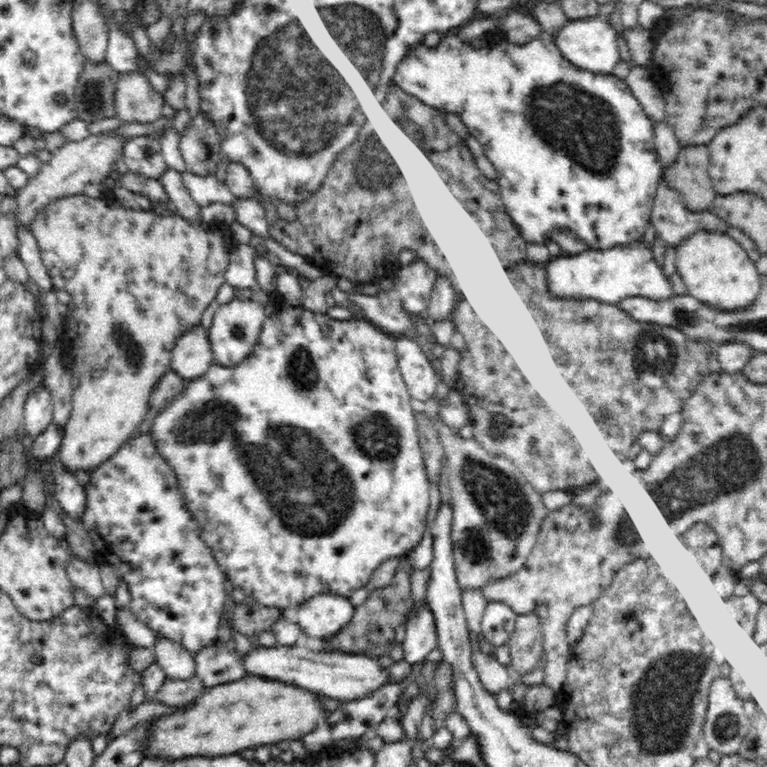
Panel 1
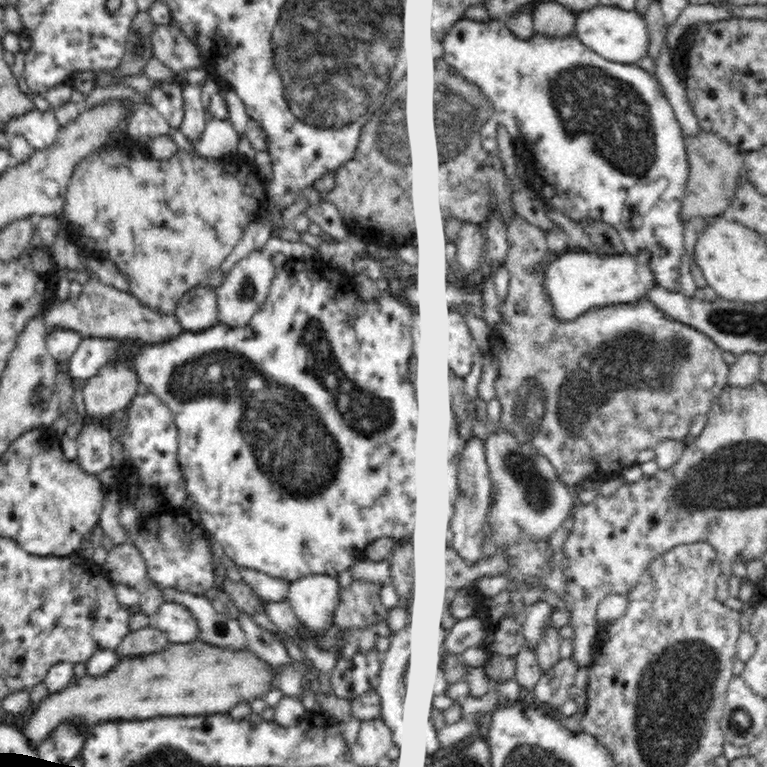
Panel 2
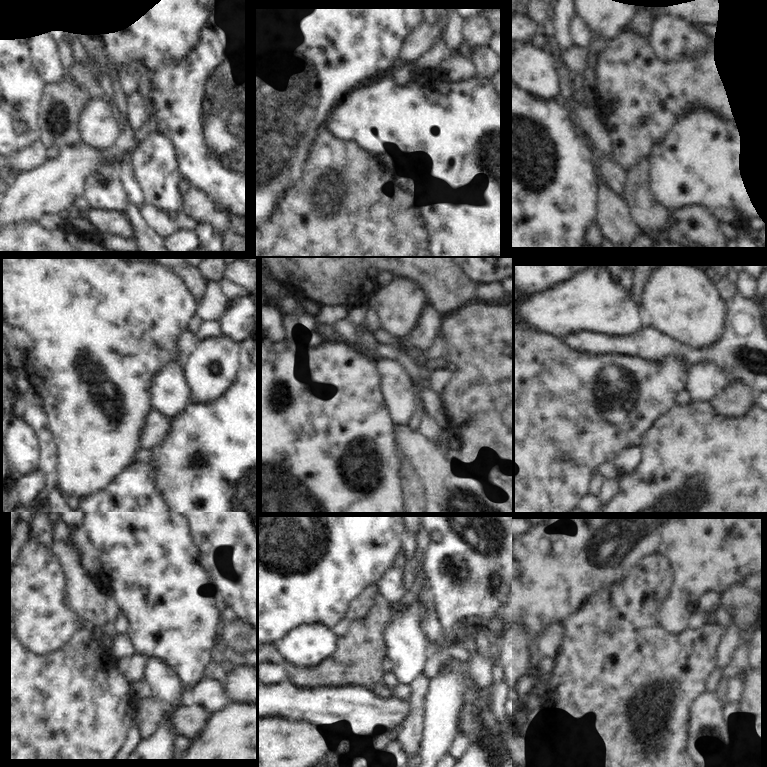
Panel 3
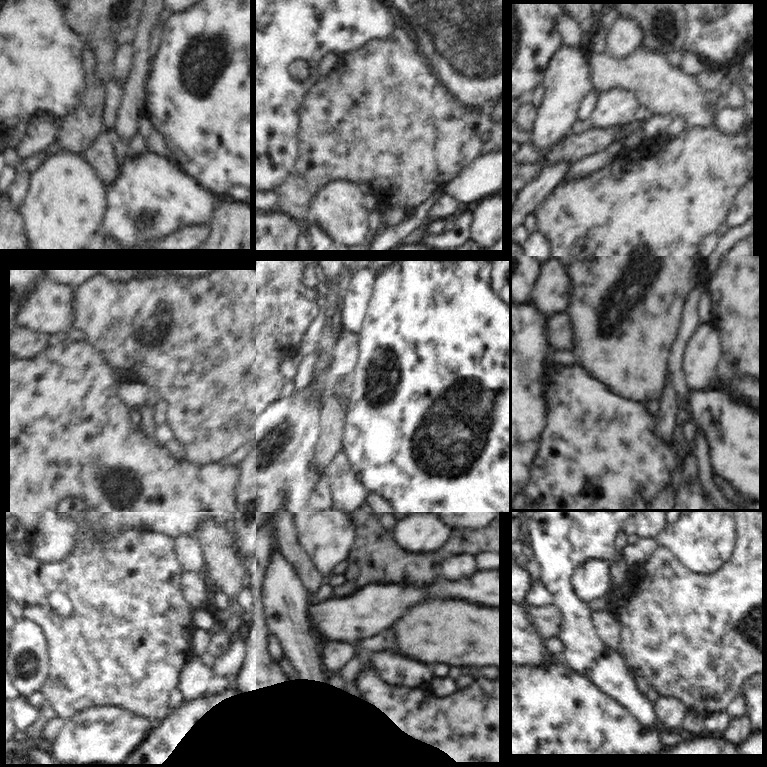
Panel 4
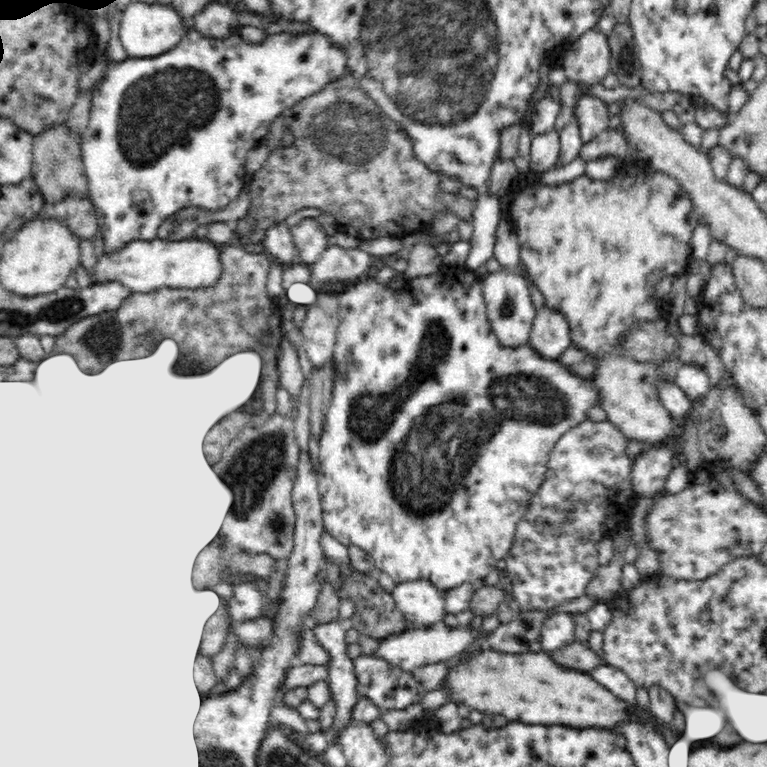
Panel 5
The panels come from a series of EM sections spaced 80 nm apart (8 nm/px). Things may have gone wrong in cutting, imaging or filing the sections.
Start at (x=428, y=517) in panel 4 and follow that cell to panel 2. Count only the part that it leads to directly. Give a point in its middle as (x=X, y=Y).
(x=313, y=598)

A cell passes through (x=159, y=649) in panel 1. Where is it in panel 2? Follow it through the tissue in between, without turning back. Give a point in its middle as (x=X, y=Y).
(x=173, y=622)

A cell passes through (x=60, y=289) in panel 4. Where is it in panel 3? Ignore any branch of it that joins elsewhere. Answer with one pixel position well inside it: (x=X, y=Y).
(x=702, y=380)

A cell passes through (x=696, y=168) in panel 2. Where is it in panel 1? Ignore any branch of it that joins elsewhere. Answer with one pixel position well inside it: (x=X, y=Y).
(x=687, y=175)

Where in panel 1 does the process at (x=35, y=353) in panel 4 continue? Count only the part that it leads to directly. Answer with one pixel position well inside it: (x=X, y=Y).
(x=762, y=367)

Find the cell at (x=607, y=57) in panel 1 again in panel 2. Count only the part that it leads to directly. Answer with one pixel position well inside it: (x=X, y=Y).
(x=617, y=35)

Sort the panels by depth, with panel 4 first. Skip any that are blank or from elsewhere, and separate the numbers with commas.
4, 3, 1, 5, 2

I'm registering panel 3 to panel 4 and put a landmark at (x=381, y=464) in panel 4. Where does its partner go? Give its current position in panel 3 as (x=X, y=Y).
(x=357, y=553)

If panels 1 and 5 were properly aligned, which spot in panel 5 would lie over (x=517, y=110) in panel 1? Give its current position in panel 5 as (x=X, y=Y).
(x=218, y=103)

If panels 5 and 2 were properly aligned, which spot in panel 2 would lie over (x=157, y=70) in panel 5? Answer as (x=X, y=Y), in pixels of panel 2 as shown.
(x=616, y=78)

